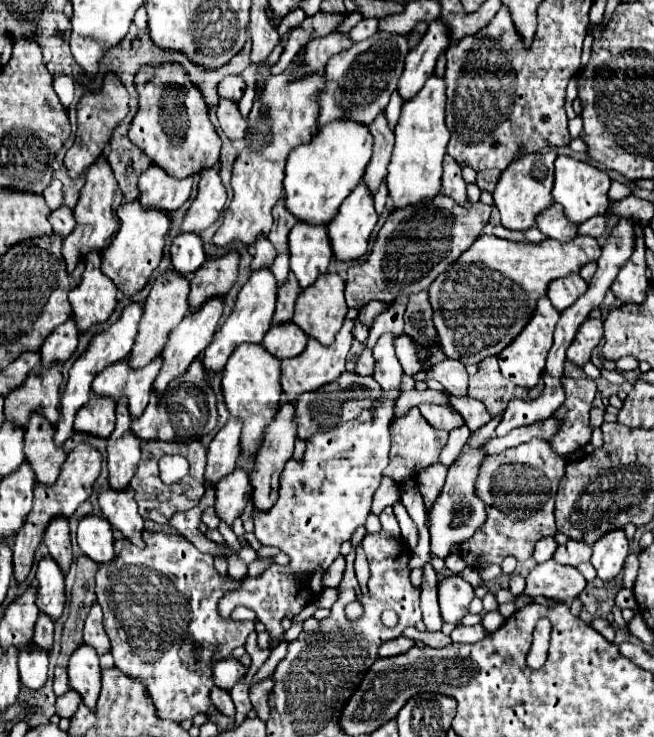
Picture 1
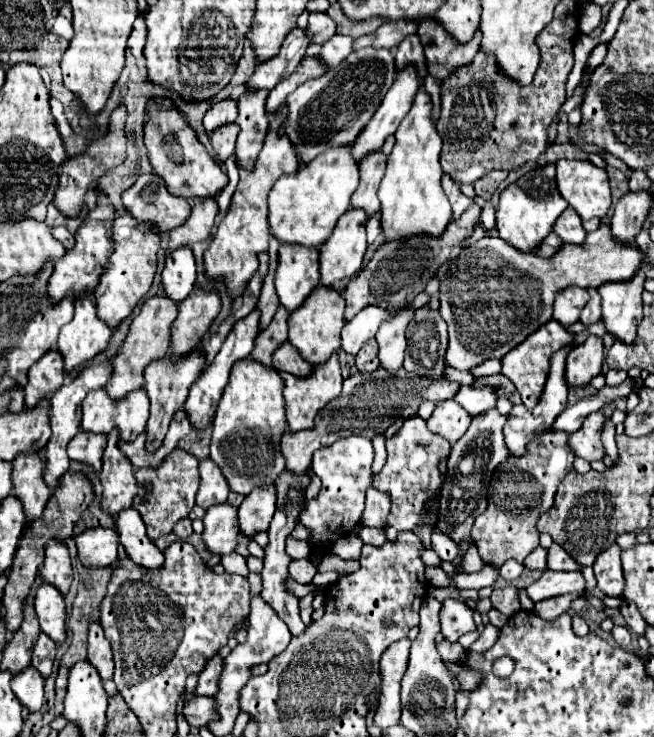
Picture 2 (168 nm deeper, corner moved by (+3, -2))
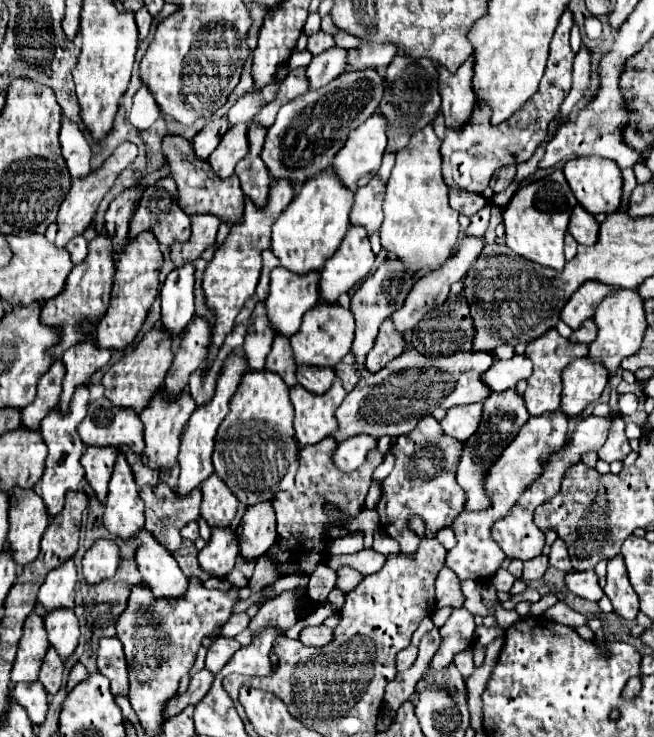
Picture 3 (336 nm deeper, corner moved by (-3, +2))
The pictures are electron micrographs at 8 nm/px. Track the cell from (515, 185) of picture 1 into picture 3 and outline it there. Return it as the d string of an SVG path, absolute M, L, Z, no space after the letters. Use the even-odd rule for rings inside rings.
M562 170L554 172L554 180L552 184L556 188L560 188L564 194L550 194L548 188L544 186L544 182L532 182L524 188L520 188L514 198L510 200L510 204L506 206L502 220L504 220L504 228L506 228L506 246L510 250L514 250L516 254L552 268L552 270L562 270L566 260L564 260L564 236L568 232L568 220L570 220L570 210L578 204Z

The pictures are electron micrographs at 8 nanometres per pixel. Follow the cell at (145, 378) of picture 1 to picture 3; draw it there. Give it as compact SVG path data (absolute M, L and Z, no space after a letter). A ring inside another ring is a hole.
M108 398L94 400L88 406L78 434L86 446L130 446L134 454L142 454L144 450L144 432L138 414L112 406Z

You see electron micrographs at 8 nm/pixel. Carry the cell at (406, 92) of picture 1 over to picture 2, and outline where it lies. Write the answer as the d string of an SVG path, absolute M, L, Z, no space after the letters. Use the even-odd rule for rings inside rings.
M400 70L396 74L394 86L388 90L382 106L376 110L374 118L366 124L366 130L362 130L352 146L354 160L378 150L384 144L384 138L396 132L398 124L408 114L416 92L422 88L418 82L422 82L422 78L418 78L418 70Z

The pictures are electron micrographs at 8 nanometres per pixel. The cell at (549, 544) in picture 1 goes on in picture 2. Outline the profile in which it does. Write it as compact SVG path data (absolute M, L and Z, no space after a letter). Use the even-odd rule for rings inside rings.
M542 546L534 548L532 554L524 560L524 566L532 568L532 570L546 570L546 554L548 554L546 548L542 548Z

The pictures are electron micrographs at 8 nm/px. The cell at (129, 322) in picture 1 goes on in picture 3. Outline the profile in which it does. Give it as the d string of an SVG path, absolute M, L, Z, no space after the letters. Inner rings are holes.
M80 386L70 402L70 414L68 416L60 416L58 410L52 410L52 414L48 414L42 424L40 424L40 434L44 438L44 444L48 446L48 458L46 458L46 468L44 474L38 482L38 494L44 500L46 512L50 518L54 518L56 514L60 514L60 510L64 508L64 496L68 490L78 492L80 490L80 482L84 478L84 470L80 466L80 456L86 450L86 446L80 442L80 436L76 434L78 424L84 420L86 410L88 410L88 400L90 400L90 392L86 386Z

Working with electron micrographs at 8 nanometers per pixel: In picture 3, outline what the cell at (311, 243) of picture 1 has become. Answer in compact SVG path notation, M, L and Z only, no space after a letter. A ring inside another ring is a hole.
M284 268L272 270L272 274L270 274L270 292L268 292L268 298L264 300L264 304L266 304L268 322L270 322L270 326L276 334L282 334L282 336L290 338L292 334L298 332L298 328L302 324L302 316L318 304L318 298L320 298L318 278L320 278L318 272L312 272L308 276L296 276L292 272L284 270Z

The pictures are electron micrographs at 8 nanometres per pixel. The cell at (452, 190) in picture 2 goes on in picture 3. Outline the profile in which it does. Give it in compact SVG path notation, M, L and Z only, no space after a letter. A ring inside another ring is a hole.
M450 190L450 206L464 216L476 214L486 204L488 204L488 200L484 196L470 194L470 192L464 192L464 190Z

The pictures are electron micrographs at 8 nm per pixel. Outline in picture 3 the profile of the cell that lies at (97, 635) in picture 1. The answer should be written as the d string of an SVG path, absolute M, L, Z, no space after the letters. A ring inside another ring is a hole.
M102 638L98 648L98 670L110 680L110 690L114 696L128 696L128 664L124 658L124 648L118 638Z

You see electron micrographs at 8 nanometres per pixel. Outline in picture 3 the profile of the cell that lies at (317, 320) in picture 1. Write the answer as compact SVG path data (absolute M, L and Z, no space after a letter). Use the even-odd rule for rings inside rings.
M318 304L302 320L300 330L290 338L296 366L336 366L352 348L354 316L338 304Z

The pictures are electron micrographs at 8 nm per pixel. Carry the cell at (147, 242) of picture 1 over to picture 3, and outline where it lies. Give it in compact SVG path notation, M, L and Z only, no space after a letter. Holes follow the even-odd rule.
M142 232L134 240L128 240L126 250L118 256L116 276L112 286L112 302L106 316L100 320L96 330L96 344L108 350L124 350L130 346L140 332L148 310L158 294L158 272L162 266L162 252L152 232Z

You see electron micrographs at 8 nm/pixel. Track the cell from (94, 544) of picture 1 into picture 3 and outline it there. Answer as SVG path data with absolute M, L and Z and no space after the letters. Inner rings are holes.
M96 540L94 546L84 554L82 560L82 576L84 582L94 586L114 576L120 564L118 546L112 540Z

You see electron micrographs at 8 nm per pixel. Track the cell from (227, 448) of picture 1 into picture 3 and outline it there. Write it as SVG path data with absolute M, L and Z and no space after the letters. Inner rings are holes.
M216 474L202 482L200 492L202 492L200 516L206 520L206 524L210 528L228 528L236 516L238 506L236 496Z

